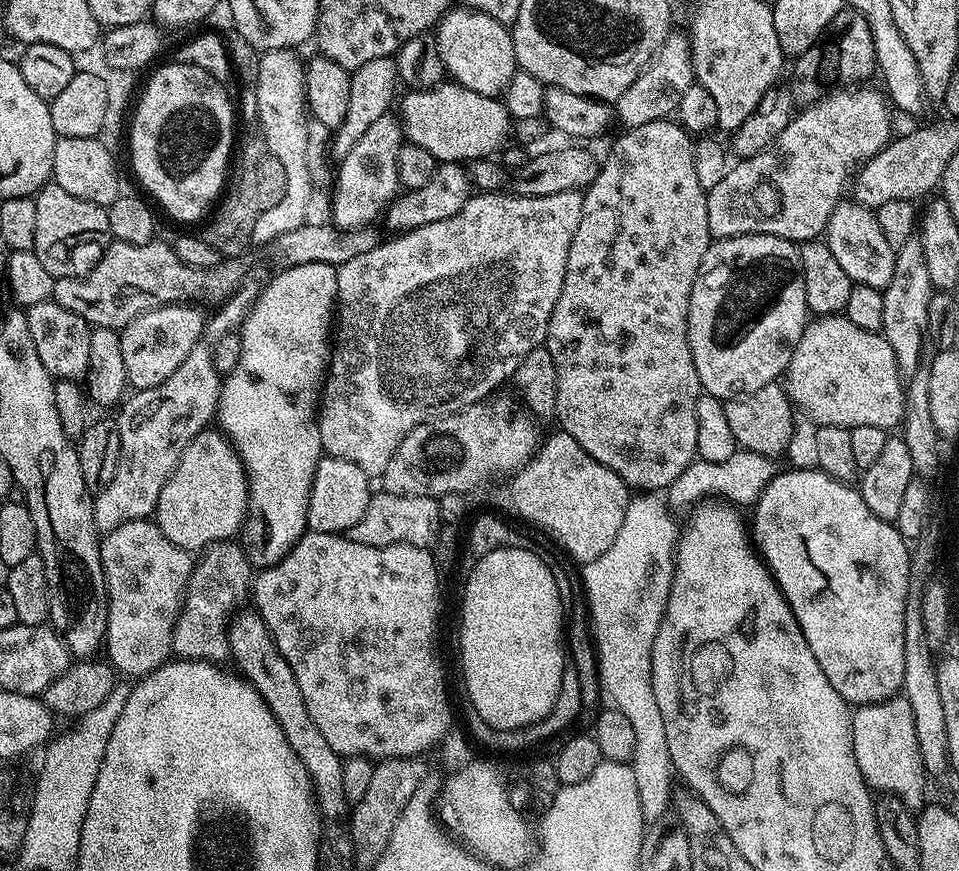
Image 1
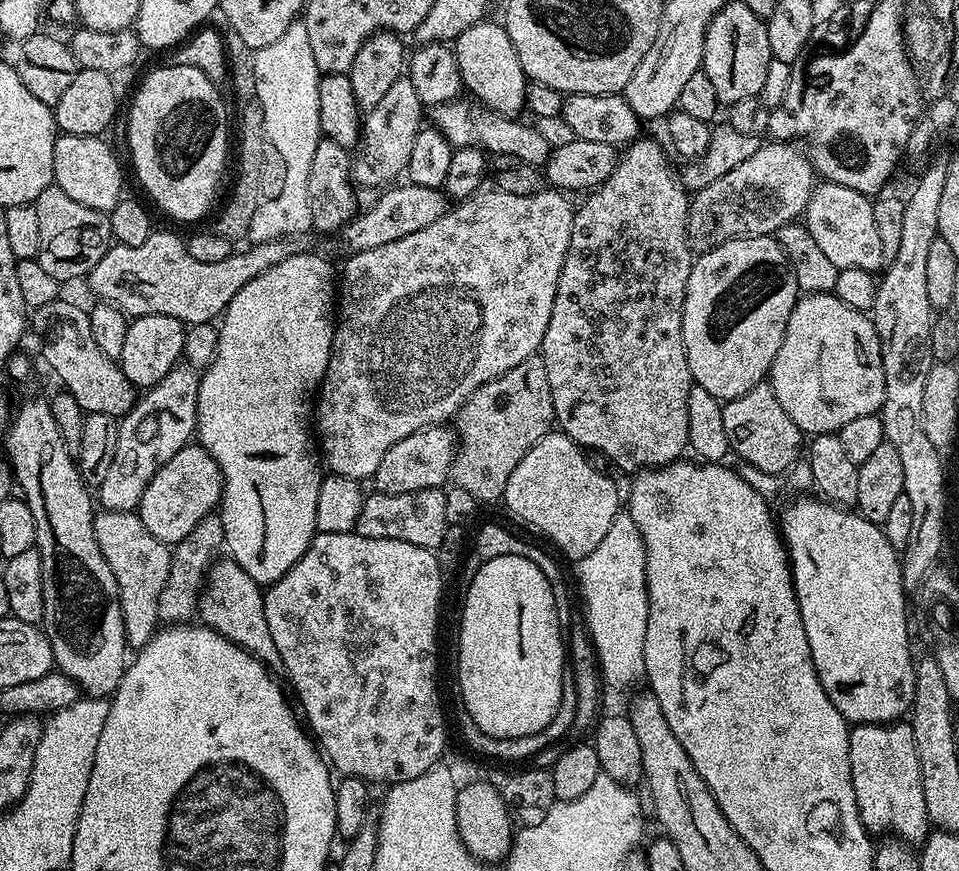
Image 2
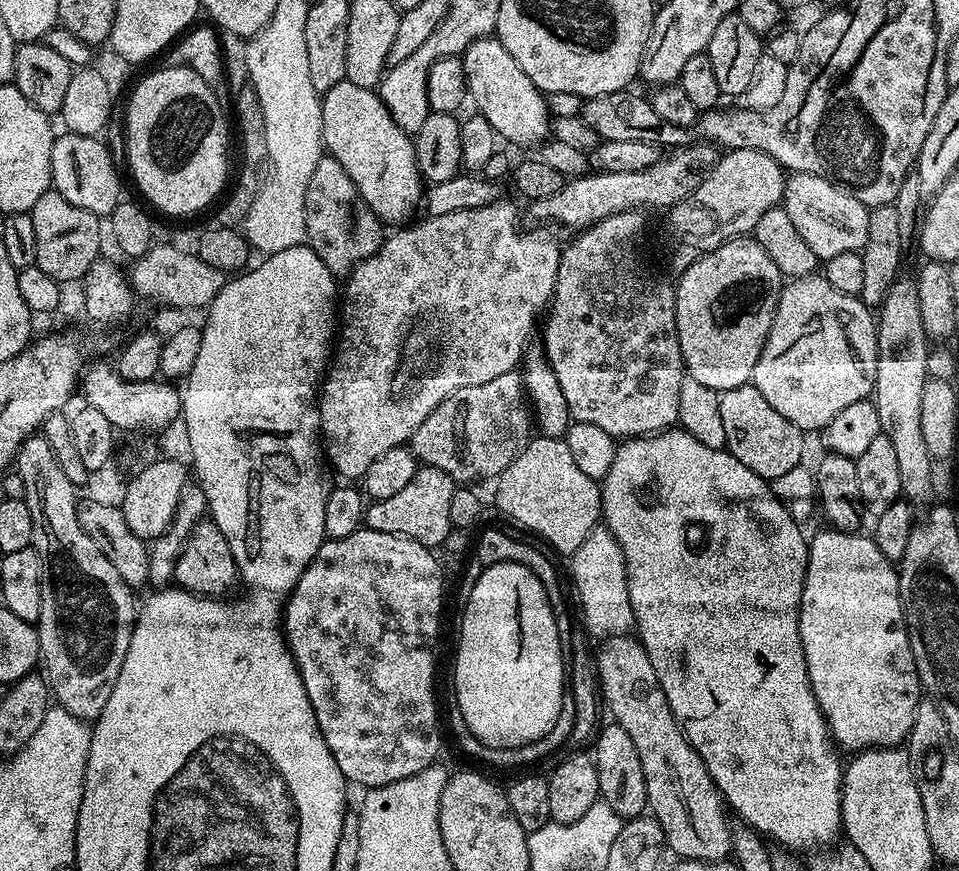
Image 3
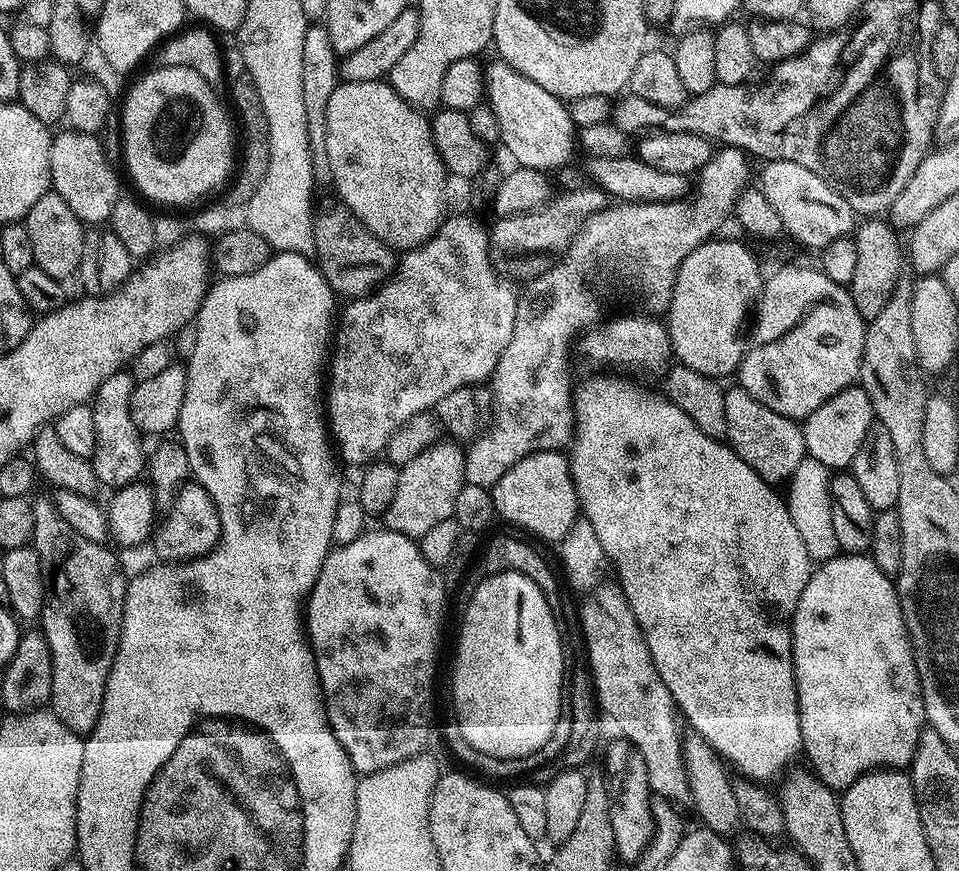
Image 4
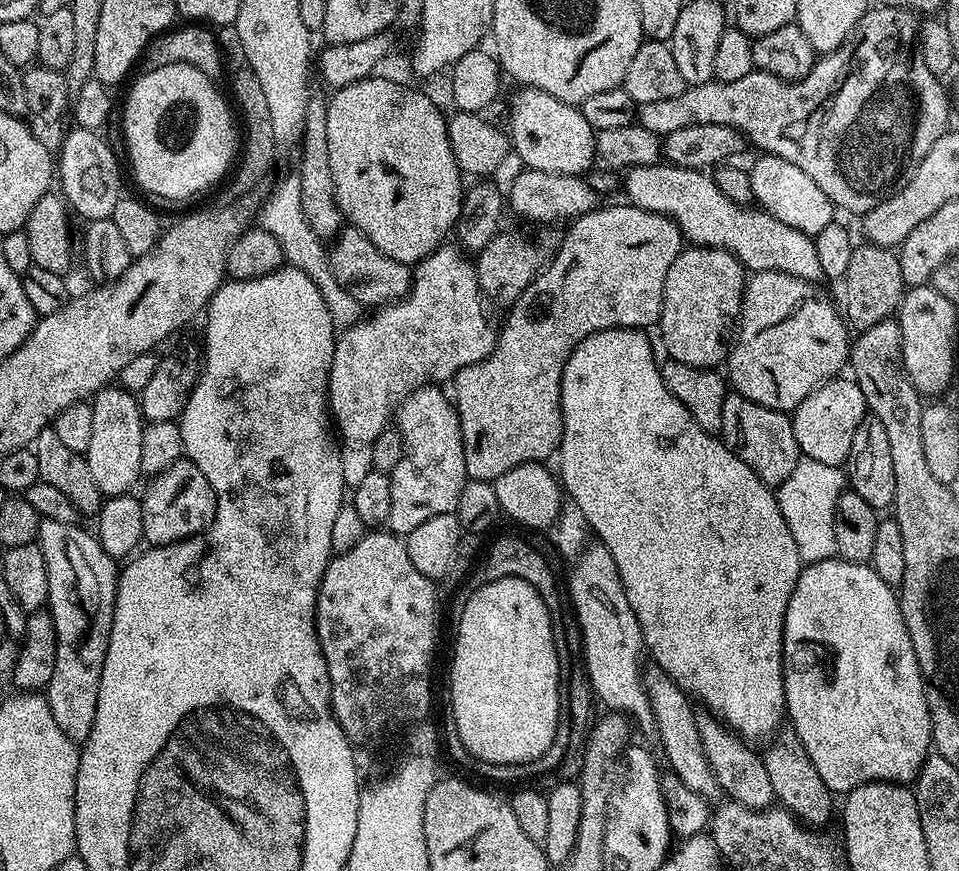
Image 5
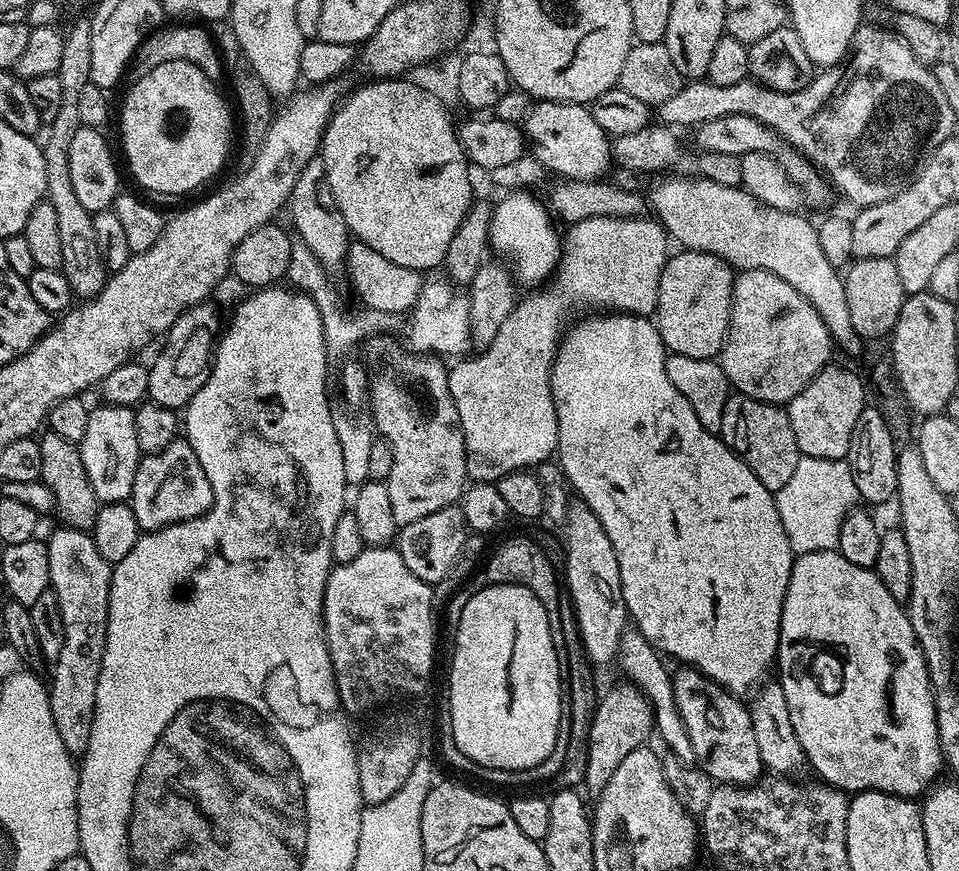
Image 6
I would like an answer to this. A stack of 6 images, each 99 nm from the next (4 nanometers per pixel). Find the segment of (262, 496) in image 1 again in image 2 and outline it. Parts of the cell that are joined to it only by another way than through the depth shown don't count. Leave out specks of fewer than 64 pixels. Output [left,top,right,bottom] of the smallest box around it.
[195,250,338,586]

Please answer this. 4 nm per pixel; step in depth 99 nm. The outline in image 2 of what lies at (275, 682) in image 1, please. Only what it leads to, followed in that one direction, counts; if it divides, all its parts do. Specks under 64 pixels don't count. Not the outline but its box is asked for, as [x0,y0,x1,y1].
[198,558,281,669]

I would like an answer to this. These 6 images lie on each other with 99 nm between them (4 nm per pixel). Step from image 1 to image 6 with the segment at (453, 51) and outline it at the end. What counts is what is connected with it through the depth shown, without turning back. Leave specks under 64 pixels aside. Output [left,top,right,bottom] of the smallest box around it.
[522,100,613,180]

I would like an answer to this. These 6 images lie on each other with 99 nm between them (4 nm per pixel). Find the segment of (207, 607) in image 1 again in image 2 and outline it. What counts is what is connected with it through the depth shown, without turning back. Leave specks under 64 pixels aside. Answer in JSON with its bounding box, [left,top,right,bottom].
[158,514,224,626]

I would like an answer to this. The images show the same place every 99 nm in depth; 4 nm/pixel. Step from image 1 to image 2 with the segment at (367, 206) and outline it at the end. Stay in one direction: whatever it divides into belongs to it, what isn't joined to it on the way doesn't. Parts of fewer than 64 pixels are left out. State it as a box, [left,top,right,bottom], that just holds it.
[352,78,426,190]

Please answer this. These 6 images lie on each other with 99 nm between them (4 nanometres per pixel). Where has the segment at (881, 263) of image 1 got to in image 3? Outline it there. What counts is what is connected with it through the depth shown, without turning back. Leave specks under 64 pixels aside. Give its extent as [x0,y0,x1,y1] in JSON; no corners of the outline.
[782,172,870,262]

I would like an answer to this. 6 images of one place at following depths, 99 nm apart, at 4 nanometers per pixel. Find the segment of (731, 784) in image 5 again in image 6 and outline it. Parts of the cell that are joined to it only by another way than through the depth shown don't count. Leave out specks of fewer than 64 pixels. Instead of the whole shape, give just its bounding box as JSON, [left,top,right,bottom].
[672,666,765,785]

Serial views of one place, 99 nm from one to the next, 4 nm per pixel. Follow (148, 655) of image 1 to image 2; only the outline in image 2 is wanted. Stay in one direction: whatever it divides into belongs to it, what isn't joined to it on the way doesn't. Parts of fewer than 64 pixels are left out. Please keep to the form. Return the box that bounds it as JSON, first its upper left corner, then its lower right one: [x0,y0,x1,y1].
[94,511,172,650]

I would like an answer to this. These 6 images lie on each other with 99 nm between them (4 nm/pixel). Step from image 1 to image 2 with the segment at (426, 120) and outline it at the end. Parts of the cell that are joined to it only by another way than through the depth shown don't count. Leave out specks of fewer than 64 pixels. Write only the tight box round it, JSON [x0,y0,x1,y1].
[430,99,550,164]

